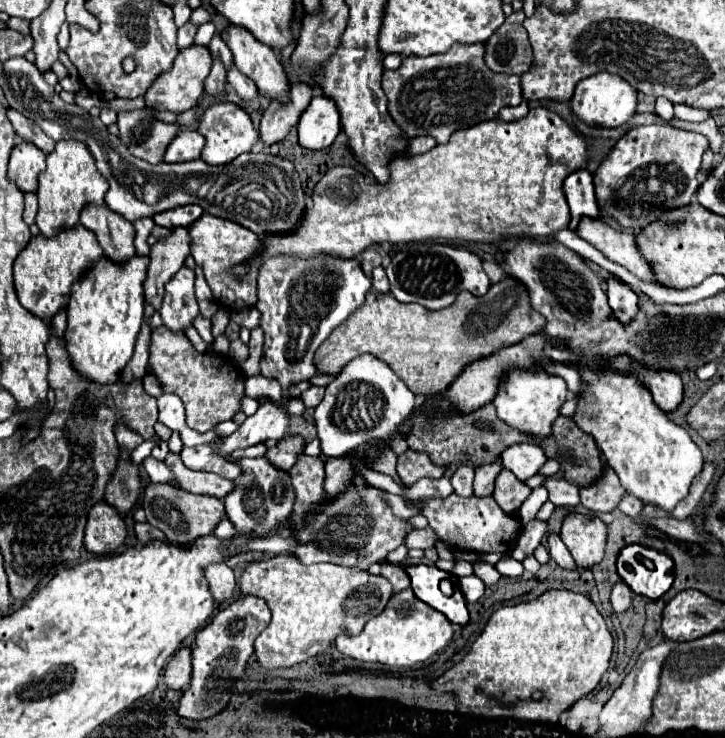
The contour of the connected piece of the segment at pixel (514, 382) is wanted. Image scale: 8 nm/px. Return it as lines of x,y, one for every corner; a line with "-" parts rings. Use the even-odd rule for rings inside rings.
515,368
503,376
499,384
499,392
493,398
493,404
497,408
497,416
505,424
533,436
549,436
551,424
559,416
559,408
565,402
565,398
567,398
567,384
563,378
547,374
545,370
531,372
531,368
529,370

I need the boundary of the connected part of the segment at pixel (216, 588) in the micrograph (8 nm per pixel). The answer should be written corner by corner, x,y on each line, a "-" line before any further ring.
219,562
219,564
211,564
205,568
205,576
211,588
211,594
217,602
227,602
233,594
235,588
235,576
233,570
227,568
227,564

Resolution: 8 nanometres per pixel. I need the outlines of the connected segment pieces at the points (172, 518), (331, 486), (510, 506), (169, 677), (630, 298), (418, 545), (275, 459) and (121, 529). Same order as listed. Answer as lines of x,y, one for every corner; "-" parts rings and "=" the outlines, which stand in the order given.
149,484
143,492
141,504
147,514
147,522
165,532
167,540
173,544
183,544
201,536
209,536
225,516
223,500
213,496
191,494
181,488
171,488
169,484
=
329,458
325,462
325,472
327,472
327,478
325,478
327,496
335,496
343,488
351,488
353,486
351,478
353,478
353,474
357,470
353,468
351,458
=
505,468
495,478
493,498
507,514
515,514
521,508
521,504
529,498
529,494
531,494
531,488
527,488
521,480
515,480
515,476
=
179,648
165,666
163,682
173,690
185,690
191,680
191,650
=
607,278
607,296
609,296
609,306
613,308
615,316
627,324
635,314
637,314
637,294
627,286
623,284
621,280
617,278
=
427,526
424,529
415,529
411,531
405,538
404,545
409,548
425,550
434,547
438,540
434,531
=
293,436
293,438
279,440
277,446
269,448
265,452
265,456
267,456
267,460
271,460
271,464
275,464
275,468
289,470
295,464
297,456
303,454
303,448
305,448
305,444
303,444
301,436
=
107,502
91,508
85,528
85,548
91,554
113,554
125,540
125,522

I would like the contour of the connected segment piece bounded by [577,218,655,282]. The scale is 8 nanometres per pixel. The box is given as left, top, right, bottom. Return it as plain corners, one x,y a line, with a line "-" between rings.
591,218
581,220
577,234
591,246
595,246
599,252
603,252
609,260
625,266
629,272
637,274
645,282
655,282
655,274
651,266
639,256
635,238
631,234
613,230
603,220
591,220

